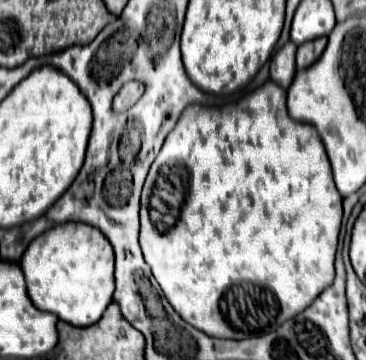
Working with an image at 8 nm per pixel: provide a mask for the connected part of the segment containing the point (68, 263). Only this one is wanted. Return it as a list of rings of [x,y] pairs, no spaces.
[[[67,223],[35,237],[21,257],[21,269],[27,281],[27,293],[41,311],[57,315],[75,327],[89,327],[101,319],[111,303],[113,281],[113,249],[109,241],[91,225]]]

